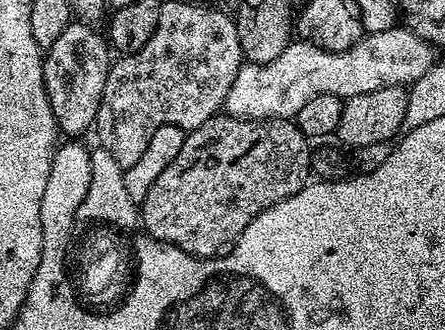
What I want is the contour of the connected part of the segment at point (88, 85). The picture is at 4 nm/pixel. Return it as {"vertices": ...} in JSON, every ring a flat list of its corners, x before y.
{"vertices":[[73,22,58,34,58,42,46,50,44,85,50,102,50,110,56,119,56,127,65,137,80,138,84,131,96,122,98,106,106,90,106,78,110,67,110,45,103,35,95,32,88,22]]}

